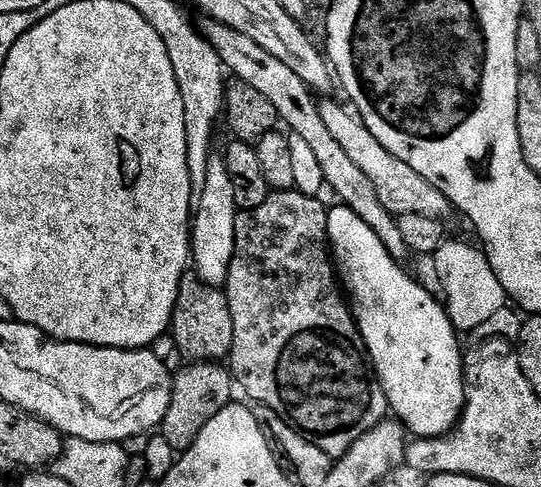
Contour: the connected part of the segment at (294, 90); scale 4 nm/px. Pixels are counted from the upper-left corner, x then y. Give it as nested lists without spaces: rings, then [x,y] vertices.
[[[209,17],[201,21],[201,35],[217,51],[223,68],[229,74],[231,71],[234,79],[244,81],[244,85],[252,85],[252,89],[259,91],[272,104],[272,109],[276,109],[279,120],[283,124],[287,123],[292,134],[301,137],[312,148],[312,153],[316,153],[316,161],[320,161],[320,169],[326,178],[326,187],[334,190],[334,195],[338,198],[335,200],[350,209],[360,221],[364,221],[364,225],[368,225],[368,229],[372,229],[372,233],[376,233],[376,237],[380,237],[391,258],[397,261],[411,258],[412,253],[408,245],[404,245],[404,237],[400,237],[397,218],[388,209],[384,209],[384,205],[380,205],[380,197],[376,197],[372,181],[368,181],[368,177],[364,177],[364,173],[360,173],[360,169],[352,165],[352,157],[348,157],[348,153],[344,153],[344,149],[340,149],[340,145],[332,141],[332,133],[328,133],[318,113],[319,102],[315,92],[304,81],[300,81],[300,77],[296,77],[296,73],[292,73],[292,69],[288,69],[284,61],[279,61],[277,57],[272,57],[272,53],[260,49],[260,45],[256,45],[252,37],[244,37],[244,33],[228,29],[223,23]]]

